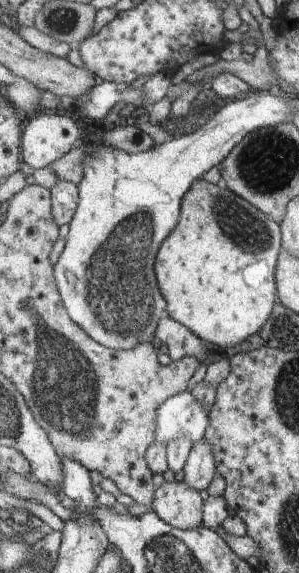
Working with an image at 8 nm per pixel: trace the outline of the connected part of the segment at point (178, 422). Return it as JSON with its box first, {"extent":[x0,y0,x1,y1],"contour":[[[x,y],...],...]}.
{"extent":[156,392,212,445],"contour":[[[182,392],[167,400],[157,416],[156,441],[169,445],[187,436],[199,444],[211,424],[212,406],[204,406],[190,392]]]}

